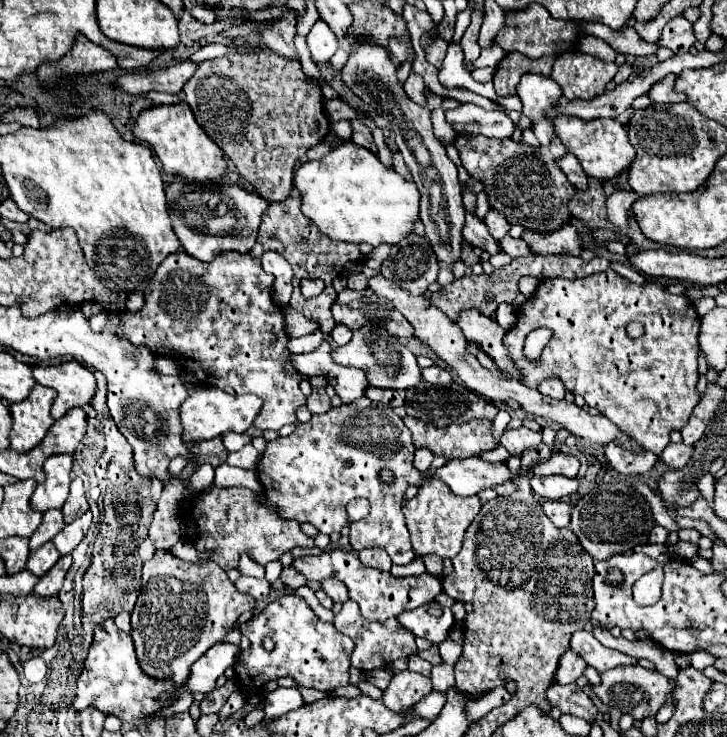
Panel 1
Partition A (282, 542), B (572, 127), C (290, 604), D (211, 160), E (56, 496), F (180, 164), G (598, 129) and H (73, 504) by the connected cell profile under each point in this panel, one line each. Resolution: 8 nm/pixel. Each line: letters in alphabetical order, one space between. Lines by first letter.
A
B G
C
D F
E
H

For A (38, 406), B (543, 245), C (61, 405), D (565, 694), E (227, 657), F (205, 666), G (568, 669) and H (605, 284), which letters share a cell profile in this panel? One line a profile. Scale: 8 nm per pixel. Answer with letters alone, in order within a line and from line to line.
A
B
C
D
E F
G
H

